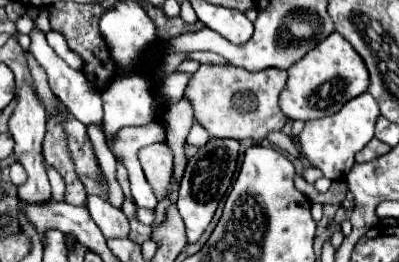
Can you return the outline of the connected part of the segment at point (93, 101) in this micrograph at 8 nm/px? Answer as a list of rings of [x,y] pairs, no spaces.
[[[34,25],[32,33],[30,33],[30,53],[36,57],[36,61],[46,69],[48,73],[48,81],[50,81],[50,87],[52,91],[60,97],[60,101],[66,105],[66,109],[78,119],[82,121],[84,125],[98,125],[102,131],[104,131],[104,111],[102,111],[102,99],[100,99],[100,93],[98,91],[92,91],[92,87],[88,87],[88,81],[84,79],[84,73],[82,71],[74,71],[70,69],[64,59],[60,59],[52,47],[48,45],[46,41],[46,35]]]

